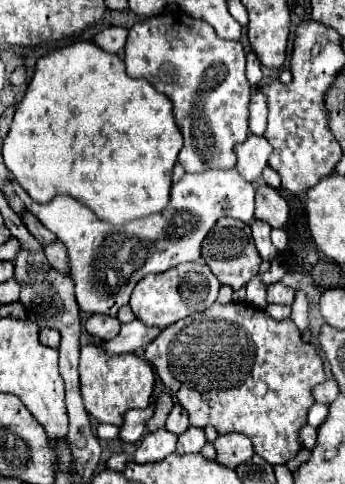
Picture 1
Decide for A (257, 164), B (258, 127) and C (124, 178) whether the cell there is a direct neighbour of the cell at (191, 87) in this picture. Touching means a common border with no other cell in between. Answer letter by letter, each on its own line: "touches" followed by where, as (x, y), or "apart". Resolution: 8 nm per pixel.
A: touches (235, 151)
B: touches (248, 111)
C: touches (155, 90)

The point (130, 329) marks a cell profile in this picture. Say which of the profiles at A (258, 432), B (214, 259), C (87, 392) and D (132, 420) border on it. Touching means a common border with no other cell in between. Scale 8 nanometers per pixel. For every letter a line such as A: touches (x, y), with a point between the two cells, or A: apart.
A: touches (153, 339)
B: apart
C: touches (115, 354)
D: apart

